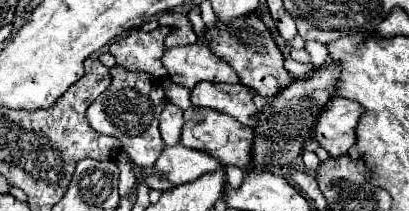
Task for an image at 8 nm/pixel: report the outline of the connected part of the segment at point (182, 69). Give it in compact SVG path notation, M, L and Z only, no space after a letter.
M202 43L166 49L162 63L170 73L170 79L188 89L194 89L194 85L200 81L210 81L210 83L240 81L234 69L226 61L218 59Z

